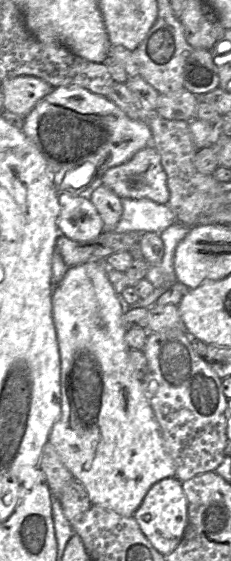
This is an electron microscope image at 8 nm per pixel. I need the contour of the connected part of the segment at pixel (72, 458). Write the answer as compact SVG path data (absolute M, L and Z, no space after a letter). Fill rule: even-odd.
M103 261L71 266L68 268L61 282L53 289L52 320L60 355L61 415L53 425L48 440L54 445L62 462L71 472L73 478L83 485L92 505L111 509L121 516L133 517L153 484L162 479L175 476L176 464L164 445L161 427L145 396L143 383L134 376L134 371L129 360L129 347L125 342L125 333L127 331L127 328L123 324L125 305L120 295L115 292L110 283L107 272L108 266Z

